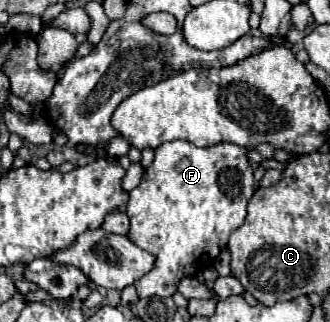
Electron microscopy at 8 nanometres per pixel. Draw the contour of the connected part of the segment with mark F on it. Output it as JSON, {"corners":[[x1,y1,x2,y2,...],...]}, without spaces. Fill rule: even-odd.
{"corners":[[167,141,155,149,155,161,145,169,141,183,129,193,127,215,131,219,129,239,145,251,157,257,153,271,149,271,135,287,139,297,171,297,177,291,177,283,185,275,193,275,201,269,201,253,211,253,211,263,215,251,221,249,217,243,225,243,237,227,243,225,247,215,247,203,255,191,253,169,247,157,249,149,233,143,217,143,209,147,197,147,189,141]]}

